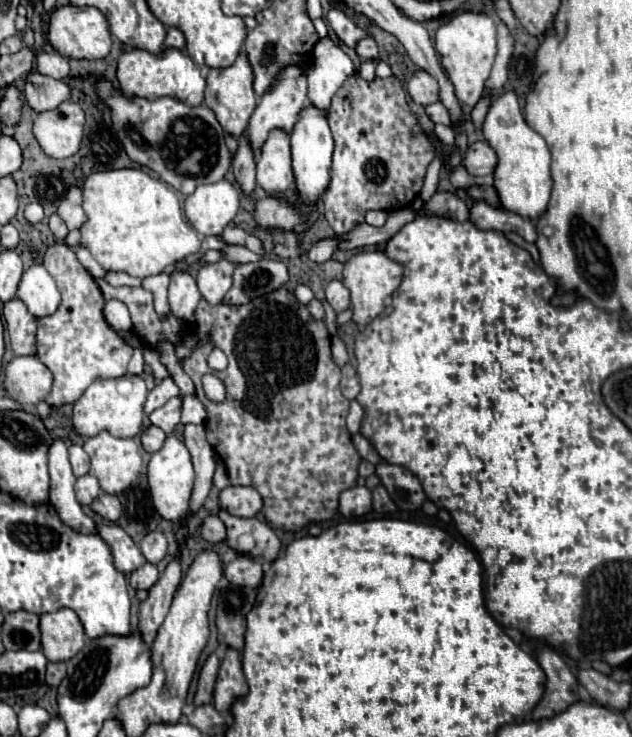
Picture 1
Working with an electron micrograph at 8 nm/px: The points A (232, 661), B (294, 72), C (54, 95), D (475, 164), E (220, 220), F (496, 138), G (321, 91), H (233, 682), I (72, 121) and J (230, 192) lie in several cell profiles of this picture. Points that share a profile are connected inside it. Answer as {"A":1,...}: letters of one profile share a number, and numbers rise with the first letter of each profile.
{"A":1,"B":2,"C":3,"D":4,"E":5,"F":6,"G":7,"H":1,"I":8,"J":5}

